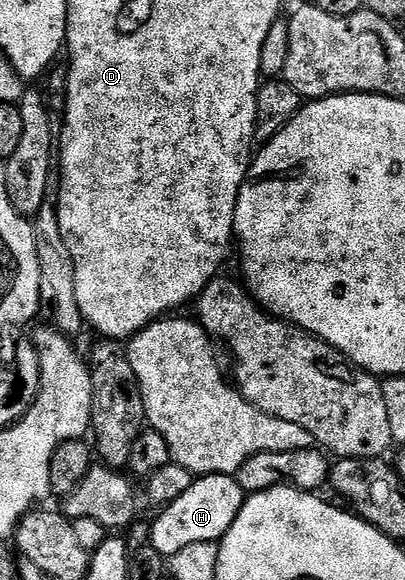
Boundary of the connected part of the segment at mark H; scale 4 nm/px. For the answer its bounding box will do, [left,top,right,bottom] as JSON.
[150,475,246,558]

